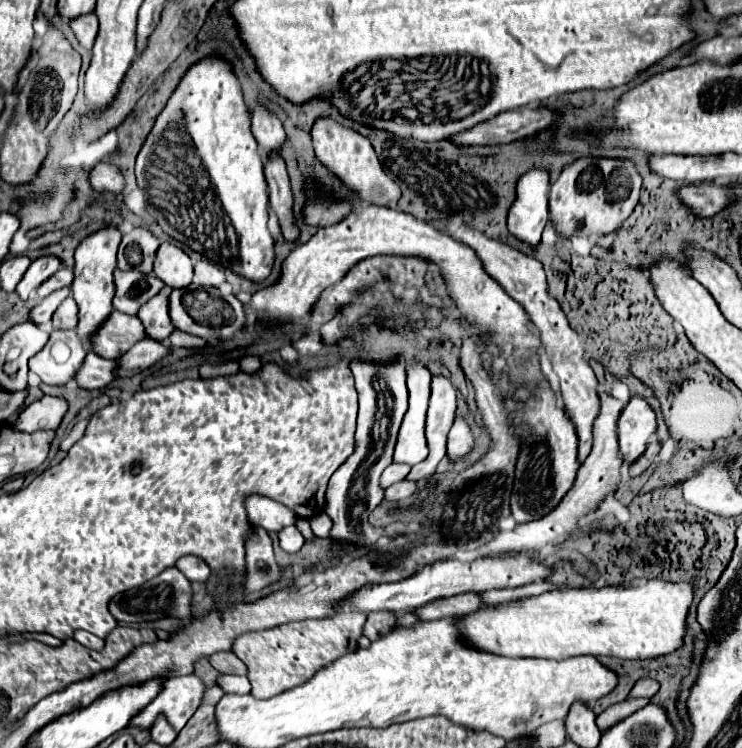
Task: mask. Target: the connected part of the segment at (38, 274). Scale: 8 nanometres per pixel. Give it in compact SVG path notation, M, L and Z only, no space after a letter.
M49 255L49 257L39 257L31 263L31 267L27 269L27 273L23 275L23 279L19 281L17 285L17 293L23 301L29 299L29 295L43 283L47 281L53 273L57 273L61 269L61 259L55 257L55 255Z

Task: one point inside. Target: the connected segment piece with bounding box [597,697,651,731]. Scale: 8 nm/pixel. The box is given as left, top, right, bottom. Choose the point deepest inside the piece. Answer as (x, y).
(627, 707)

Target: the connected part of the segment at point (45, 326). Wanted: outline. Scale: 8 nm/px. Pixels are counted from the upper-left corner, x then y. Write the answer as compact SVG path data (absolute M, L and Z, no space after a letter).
M69 289L65 291L55 291L51 293L49 297L45 297L39 305L35 305L31 311L29 311L29 321L35 323L41 330L51 333L53 329L52 316L55 313L55 309L59 307L59 303L69 295Z

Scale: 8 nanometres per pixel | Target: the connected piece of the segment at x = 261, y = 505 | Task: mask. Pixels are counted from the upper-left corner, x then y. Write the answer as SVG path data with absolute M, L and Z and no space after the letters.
M253 495L251 499L247 499L245 507L249 511L249 519L253 519L253 525L263 527L265 531L279 533L281 529L297 521L294 511L281 503L273 503L273 499L265 499L259 495Z

